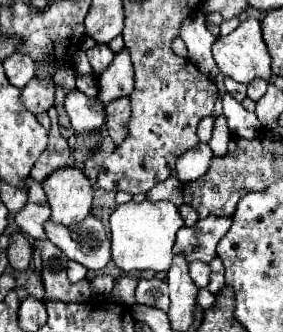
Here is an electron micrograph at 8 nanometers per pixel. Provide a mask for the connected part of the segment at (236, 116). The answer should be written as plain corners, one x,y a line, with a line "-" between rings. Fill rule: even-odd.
224,93
220,97
222,101
222,111
224,111
224,117
228,121
228,129
234,133
234,135
240,135
240,137
254,137
258,131
260,131
260,121
254,113
246,111
232,95

